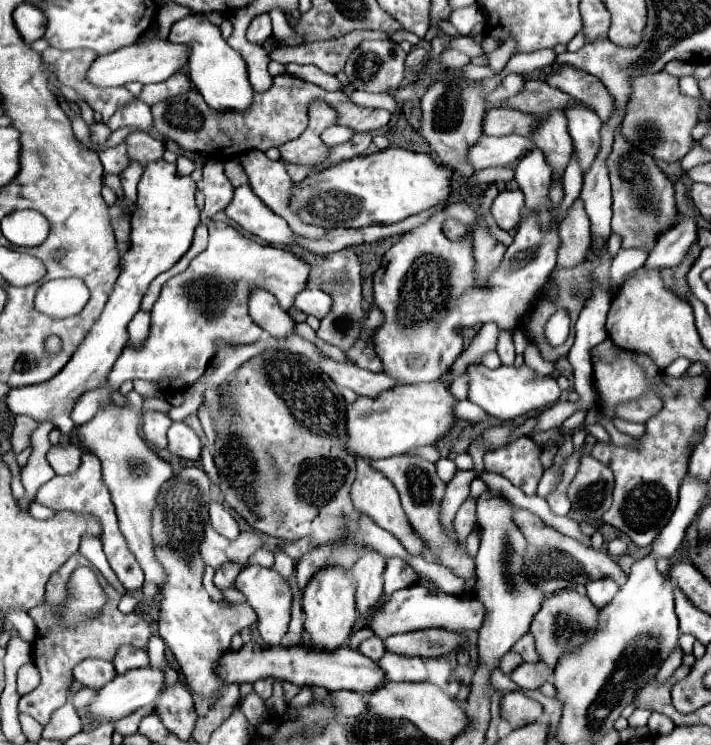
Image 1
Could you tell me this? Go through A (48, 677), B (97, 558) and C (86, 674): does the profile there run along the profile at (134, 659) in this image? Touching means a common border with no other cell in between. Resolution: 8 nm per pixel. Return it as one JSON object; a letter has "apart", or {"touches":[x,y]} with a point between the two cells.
{"A":{"touches":[130,646]},"B":"apart","C":{"touches":[114,667]}}

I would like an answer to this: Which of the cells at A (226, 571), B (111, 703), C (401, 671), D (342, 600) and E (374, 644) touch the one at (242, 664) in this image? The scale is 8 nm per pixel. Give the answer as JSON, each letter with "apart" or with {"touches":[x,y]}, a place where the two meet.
{"A":"apart","B":"apart","C":{"touches":[383,671]},"D":{"touches":[324,650]},"E":{"touches":[367,656]}}

